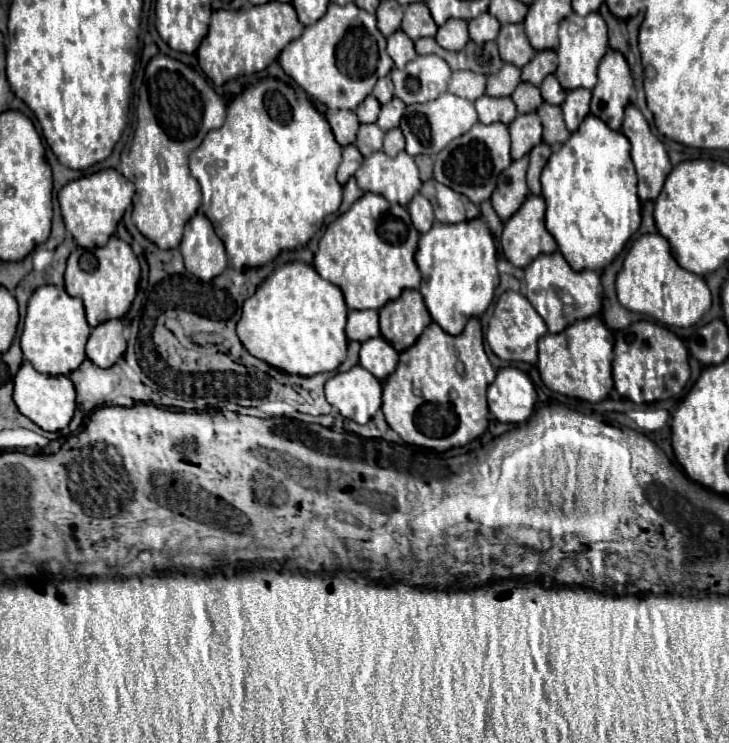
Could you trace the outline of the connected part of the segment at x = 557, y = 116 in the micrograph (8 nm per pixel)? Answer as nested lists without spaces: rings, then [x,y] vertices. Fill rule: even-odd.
[[[543,103],[543,105],[537,109],[537,115],[541,117],[541,123],[543,123],[543,141],[545,141],[553,151],[557,151],[559,145],[563,145],[563,143],[569,139],[569,131],[567,131],[567,127],[565,127],[561,107]]]

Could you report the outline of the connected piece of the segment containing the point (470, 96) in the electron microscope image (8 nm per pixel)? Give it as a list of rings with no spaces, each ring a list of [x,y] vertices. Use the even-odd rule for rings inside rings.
[[[455,71],[447,91],[457,97],[465,97],[467,101],[475,101],[477,97],[485,95],[485,81],[485,75],[473,71]]]

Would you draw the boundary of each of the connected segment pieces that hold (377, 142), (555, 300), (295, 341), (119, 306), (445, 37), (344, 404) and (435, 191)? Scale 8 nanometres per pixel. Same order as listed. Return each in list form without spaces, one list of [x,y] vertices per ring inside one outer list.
[[[365,123],[359,127],[355,145],[357,145],[357,149],[361,149],[363,157],[369,157],[371,153],[381,151],[383,137],[385,137],[385,133],[377,127],[377,123]]]
[[[539,255],[533,263],[525,267],[525,297],[535,307],[535,311],[543,317],[549,327],[549,333],[561,333],[575,319],[597,315],[601,311],[601,279],[595,271],[573,271],[563,255]]]
[[[289,263],[281,269],[277,269],[271,277],[263,281],[263,285],[243,303],[243,313],[237,323],[237,335],[245,349],[273,365],[275,369],[281,369],[291,375],[303,375],[311,377],[325,371],[335,371],[345,355],[347,355],[347,336],[345,327],[347,323],[348,308],[343,299],[343,293],[337,285],[321,279],[321,275],[307,263]]]
[[[111,237],[105,247],[89,249],[89,251],[77,247],[69,255],[67,271],[65,271],[65,291],[71,297],[83,301],[89,325],[97,327],[101,321],[121,319],[129,311],[137,293],[140,275],[140,264],[133,255],[131,247],[123,239]]]
[[[449,19],[445,25],[439,27],[435,39],[447,51],[461,51],[469,41],[467,23],[461,19]]]
[[[355,365],[325,383],[325,397],[343,417],[363,425],[381,409],[381,383]]]
[[[429,179],[421,187],[421,195],[429,197],[433,209],[435,209],[435,219],[439,223],[461,223],[467,221],[469,209],[473,209],[471,201],[465,195],[455,193],[453,189],[437,183],[435,179]]]

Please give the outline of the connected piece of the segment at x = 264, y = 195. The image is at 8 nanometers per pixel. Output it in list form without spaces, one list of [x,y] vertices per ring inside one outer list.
[[[263,79],[259,81],[255,87],[245,89],[239,97],[235,97],[233,101],[229,101],[227,105],[227,117],[221,129],[213,129],[205,135],[203,143],[191,153],[189,157],[189,169],[191,175],[199,181],[201,189],[203,189],[203,205],[200,206],[199,211],[213,223],[215,233],[219,235],[219,239],[225,245],[227,257],[231,267],[235,269],[243,269],[243,267],[261,267],[269,261],[273,261],[281,251],[293,251],[301,245],[307,245],[309,239],[321,229],[323,219],[331,213],[335,213],[339,209],[342,202],[342,185],[337,183],[335,173],[337,173],[337,165],[341,163],[341,145],[335,141],[333,131],[327,123],[327,119],[311,105],[311,101],[303,95],[297,95],[297,91],[293,87],[289,87],[287,83],[279,81],[279,79]]]

